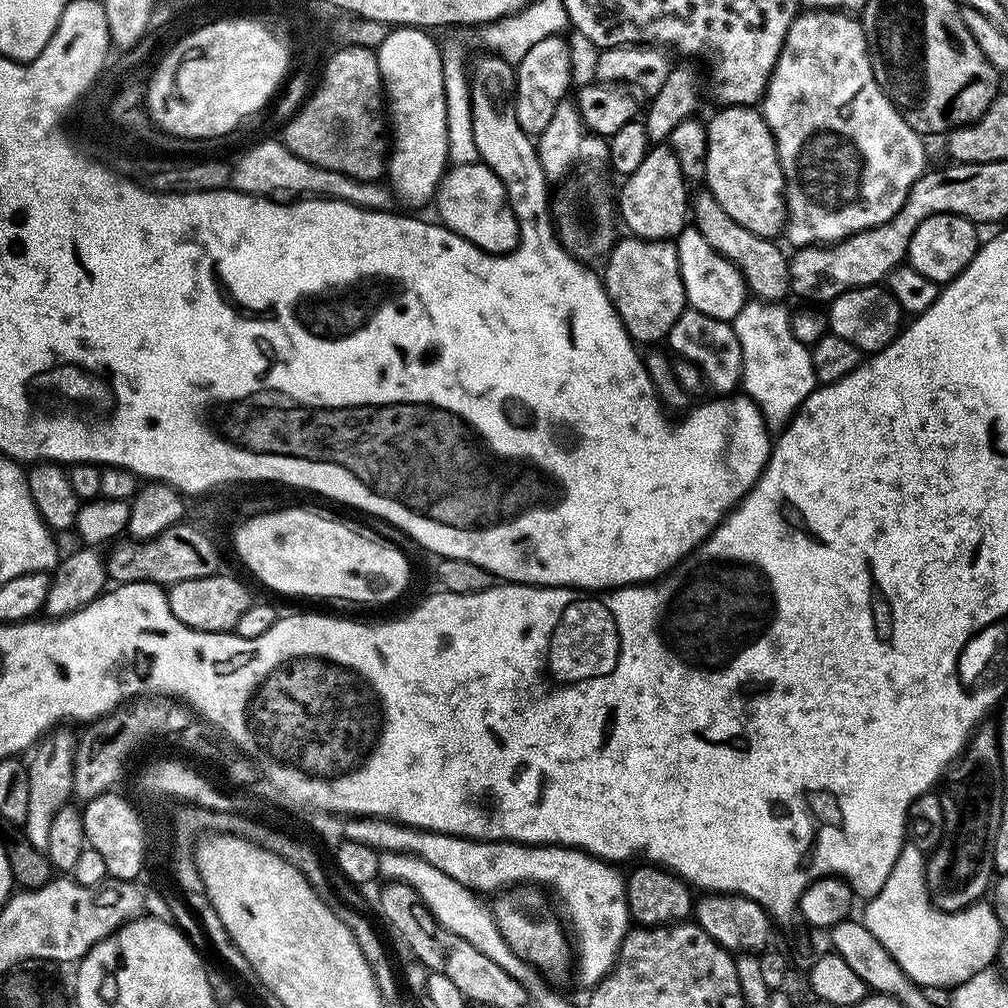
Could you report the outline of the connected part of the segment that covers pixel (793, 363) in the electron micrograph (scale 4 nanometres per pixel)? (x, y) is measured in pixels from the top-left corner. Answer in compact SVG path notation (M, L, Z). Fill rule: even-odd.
M750 300L744 304L742 310L732 321L739 345L742 346L743 378L741 385L743 391L759 406L769 431L774 434L783 431L796 410L818 384L813 372L811 349L795 338L791 330L789 309L786 310L784 306L778 302Z

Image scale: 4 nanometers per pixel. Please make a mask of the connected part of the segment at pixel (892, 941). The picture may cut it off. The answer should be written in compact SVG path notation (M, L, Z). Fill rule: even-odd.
M905 843L903 850L898 854L898 862L886 878L886 886L878 890L878 894L863 905L864 916L862 922L870 934L898 962L898 966L925 990L932 988L946 988L952 990L956 985L966 983L984 968L991 968L997 963L1000 954L1000 944L1006 938L1005 925L996 917L995 907L988 902L977 902L968 908L957 912L943 912L932 904L928 893L928 865L926 854L918 846Z

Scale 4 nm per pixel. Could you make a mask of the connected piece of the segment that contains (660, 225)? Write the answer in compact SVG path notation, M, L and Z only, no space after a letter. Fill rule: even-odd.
M667 143L649 147L634 174L623 177L618 200L618 220L639 240L667 240L679 236L690 220L690 186Z

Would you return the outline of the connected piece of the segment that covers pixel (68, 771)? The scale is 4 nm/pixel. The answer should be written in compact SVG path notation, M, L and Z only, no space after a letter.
M66 728L55 729L37 743L32 752L32 755L34 754L32 760L27 761L30 803L26 806L26 822L22 826L22 836L41 850L48 841L54 814L58 814L58 810L62 810L62 806L73 799L75 743L75 735L71 735Z

